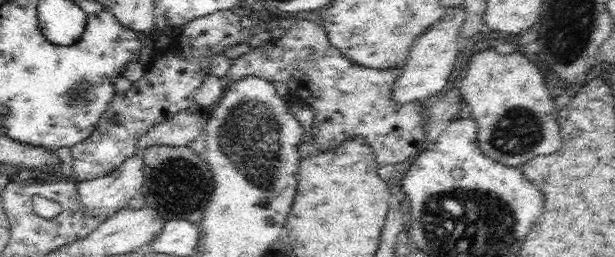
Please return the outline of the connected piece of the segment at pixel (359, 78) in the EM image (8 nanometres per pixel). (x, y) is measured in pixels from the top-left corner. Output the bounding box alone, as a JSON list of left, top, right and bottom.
[223,19,427,166]

